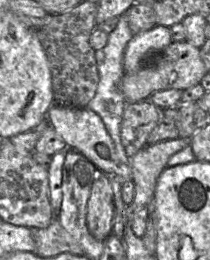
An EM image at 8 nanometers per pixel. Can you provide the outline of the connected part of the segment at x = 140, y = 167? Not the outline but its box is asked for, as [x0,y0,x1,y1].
[125,139,190,222]

